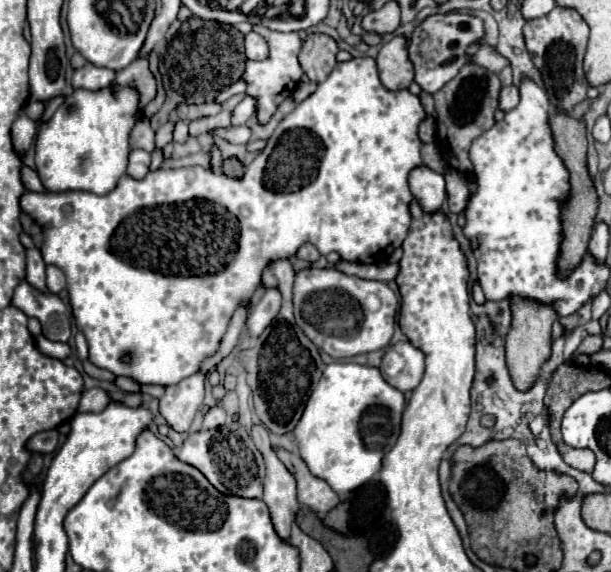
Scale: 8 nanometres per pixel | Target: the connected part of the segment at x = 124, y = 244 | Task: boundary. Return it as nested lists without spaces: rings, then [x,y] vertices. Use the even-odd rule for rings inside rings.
[[[371,57],[349,59],[345,63],[337,63],[333,73],[323,83],[317,85],[315,93],[309,95],[303,103],[299,103],[295,111],[279,123],[279,127],[267,141],[267,147],[259,153],[259,157],[251,161],[251,165],[245,169],[245,177],[241,179],[227,177],[221,171],[209,171],[203,167],[181,167],[181,169],[157,169],[153,173],[147,173],[145,179],[133,179],[129,175],[123,175],[117,187],[107,195],[95,195],[87,191],[65,191],[65,193],[31,193],[29,191],[25,193],[21,197],[21,209],[29,213],[45,229],[45,241],[41,247],[41,255],[45,263],[53,263],[61,267],[67,275],[69,305],[73,309],[77,329],[81,329],[87,337],[89,361],[101,369],[111,371],[113,375],[131,377],[137,383],[163,385],[163,387],[175,385],[181,379],[193,375],[193,371],[197,371],[197,367],[201,367],[201,363],[209,359],[209,355],[217,353],[217,347],[221,345],[221,339],[227,331],[233,311],[237,311],[241,303],[253,297],[253,291],[261,283],[261,271],[271,259],[291,257],[297,253],[301,243],[309,241],[319,249],[321,255],[337,251],[341,259],[345,261],[375,263],[375,265],[383,263],[397,247],[401,247],[409,231],[409,225],[411,225],[409,203],[413,195],[407,185],[407,175],[413,167],[421,163],[421,155],[419,155],[421,141],[417,137],[417,127],[423,117],[425,117],[425,111],[423,111],[419,97],[411,95],[409,91],[391,93],[381,85],[375,59]],[[65,207],[69,207],[71,211],[67,213]],[[127,351],[135,355],[135,361],[129,365],[121,363],[121,357]]]

